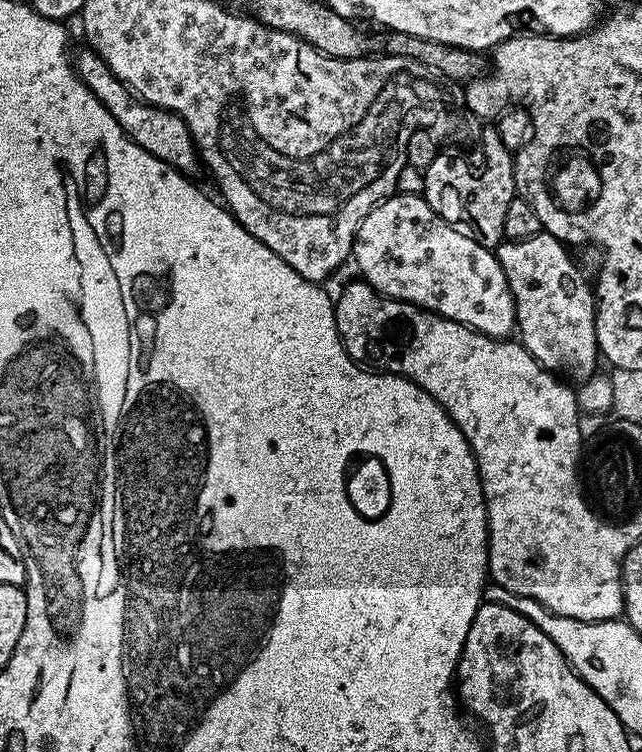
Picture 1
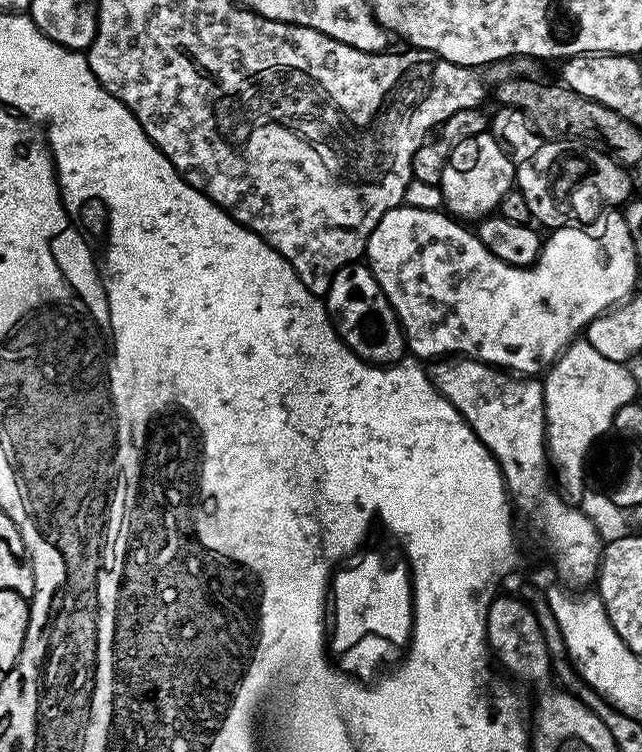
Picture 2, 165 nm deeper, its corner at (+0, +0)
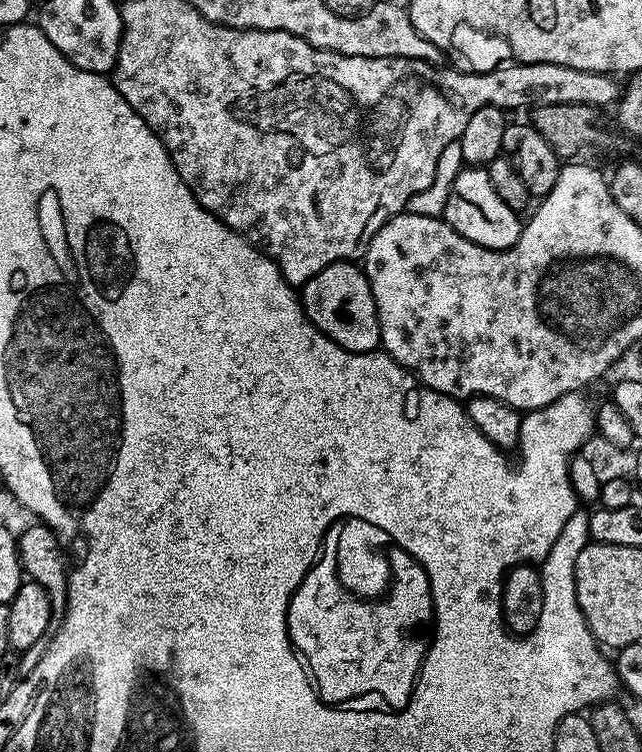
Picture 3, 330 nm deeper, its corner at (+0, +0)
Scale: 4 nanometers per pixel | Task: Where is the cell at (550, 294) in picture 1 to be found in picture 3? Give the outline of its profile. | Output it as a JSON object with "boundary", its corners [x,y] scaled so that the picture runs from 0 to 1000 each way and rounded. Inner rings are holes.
{"boundary":[[[724,221],[718,223],[713,237],[707,237],[707,247],[701,247],[701,263],[695,263],[692,294],[720,316],[738,322],[752,330],[782,334],[798,330],[807,322],[813,302],[812,289],[769,253],[763,242],[763,231],[754,221]]]}

